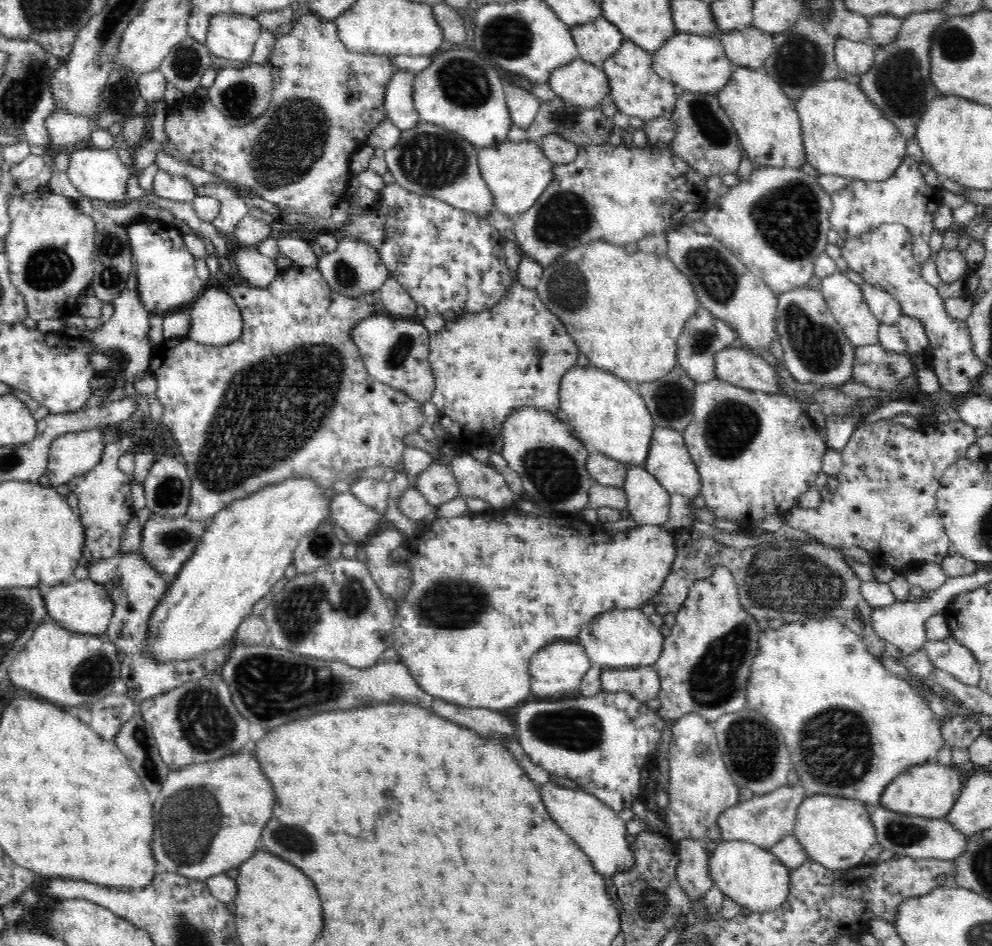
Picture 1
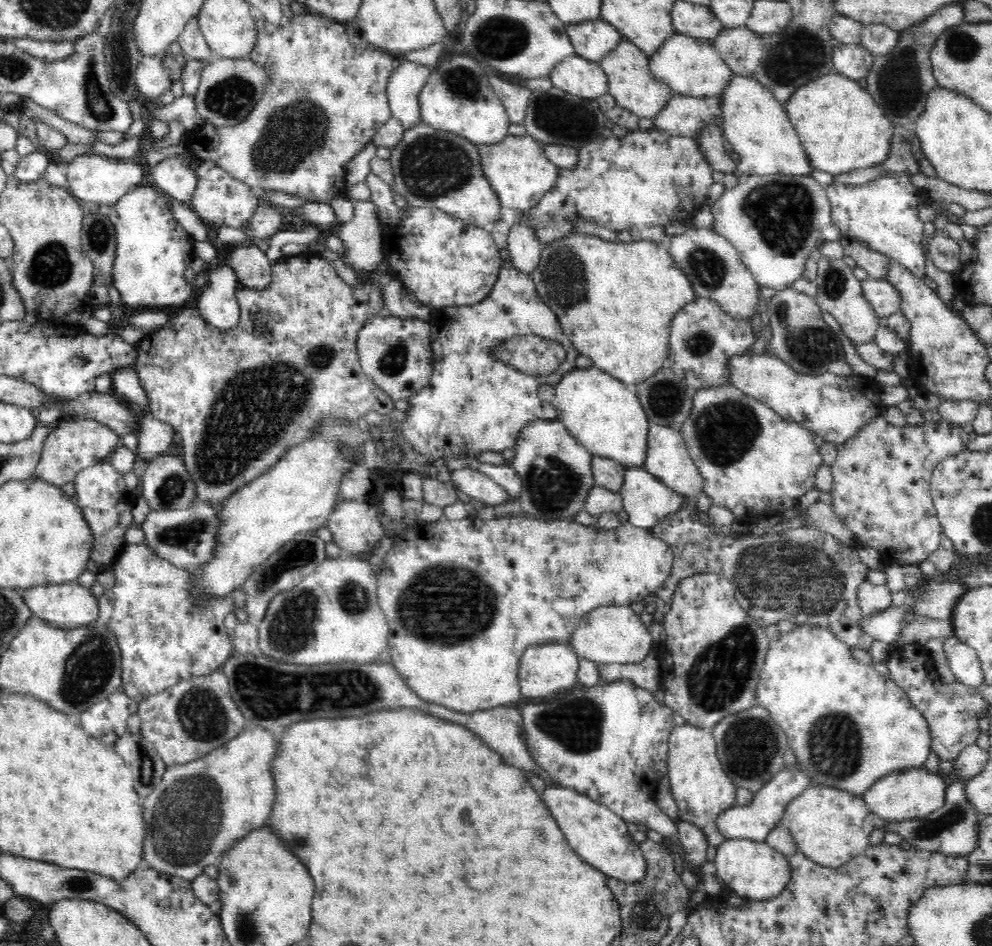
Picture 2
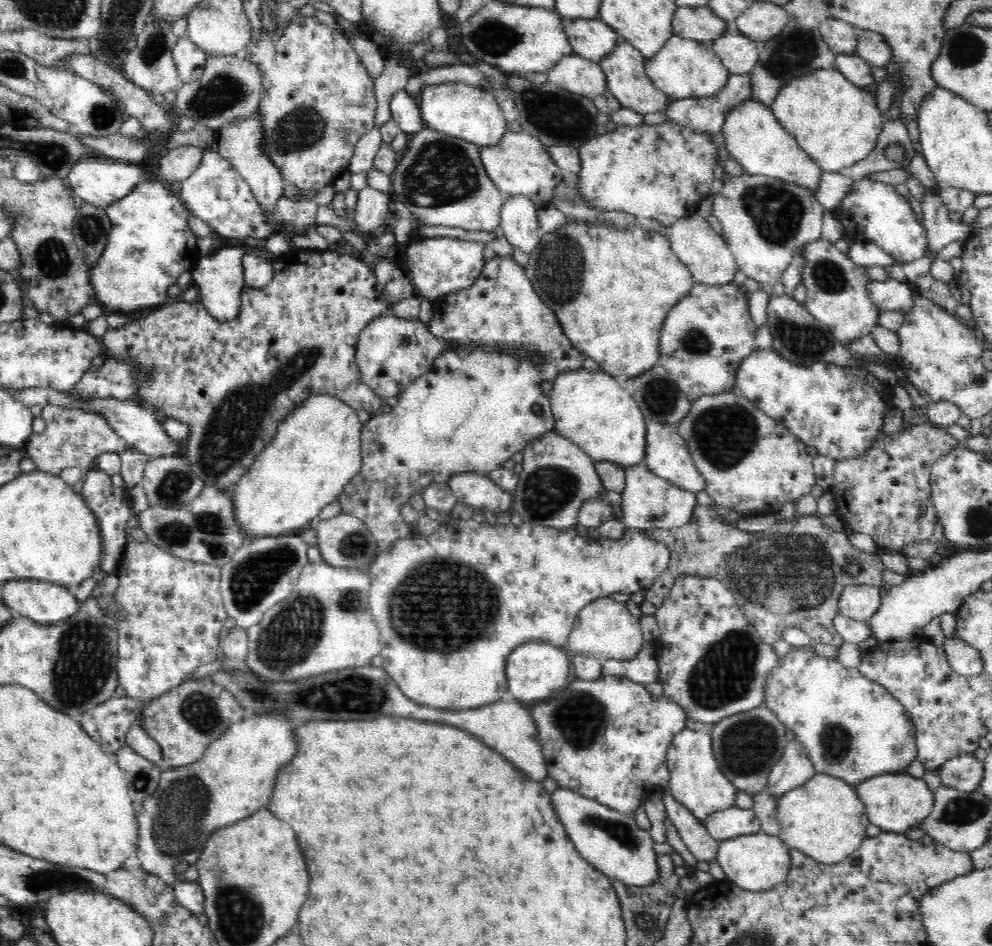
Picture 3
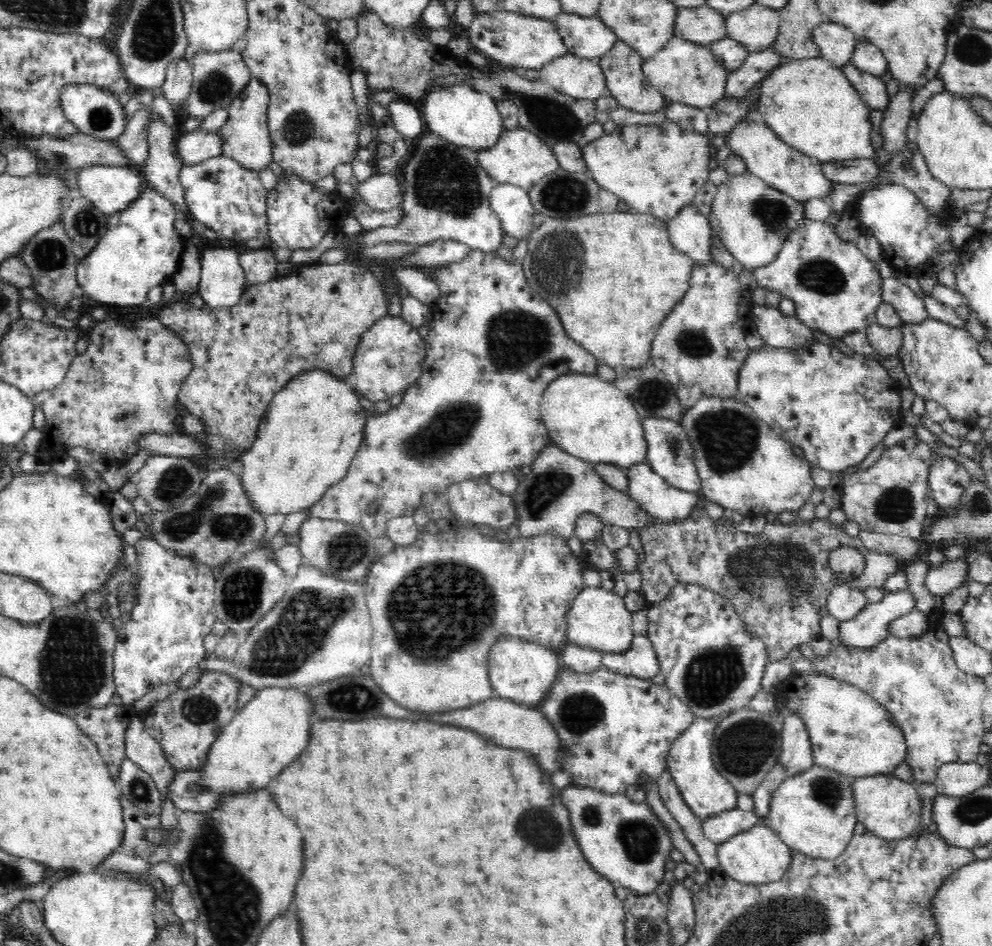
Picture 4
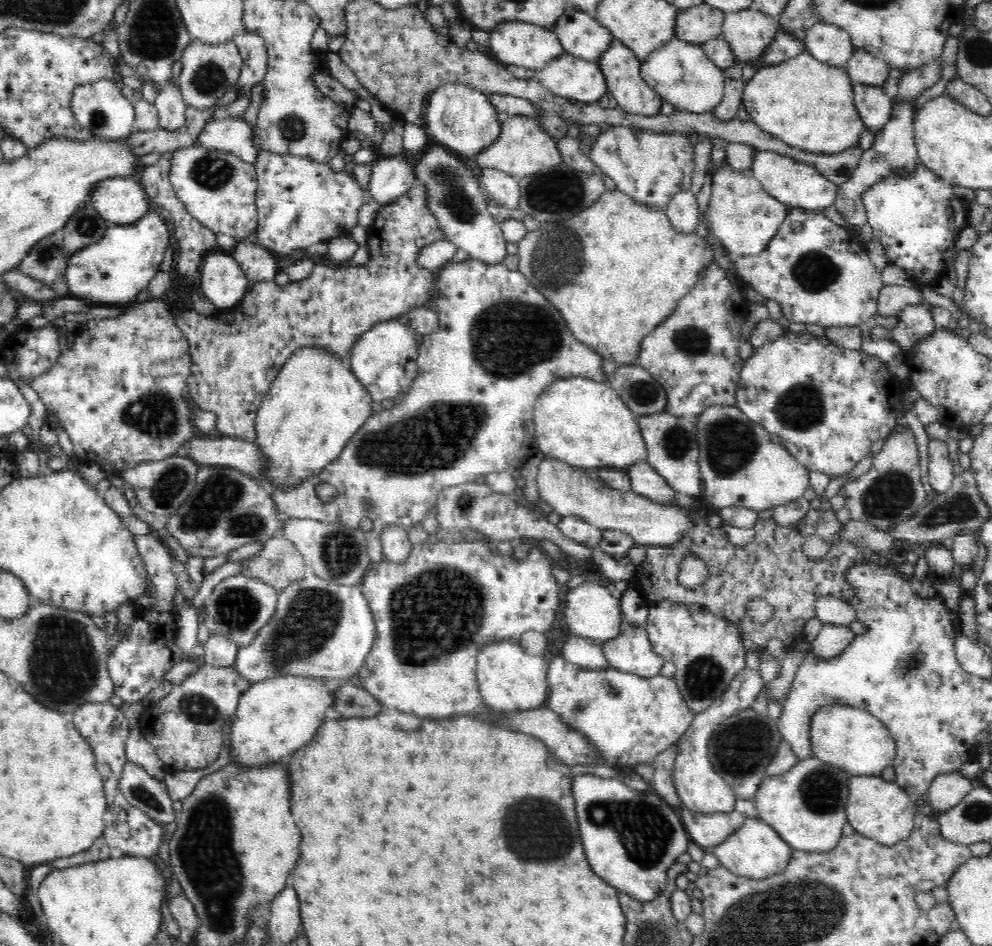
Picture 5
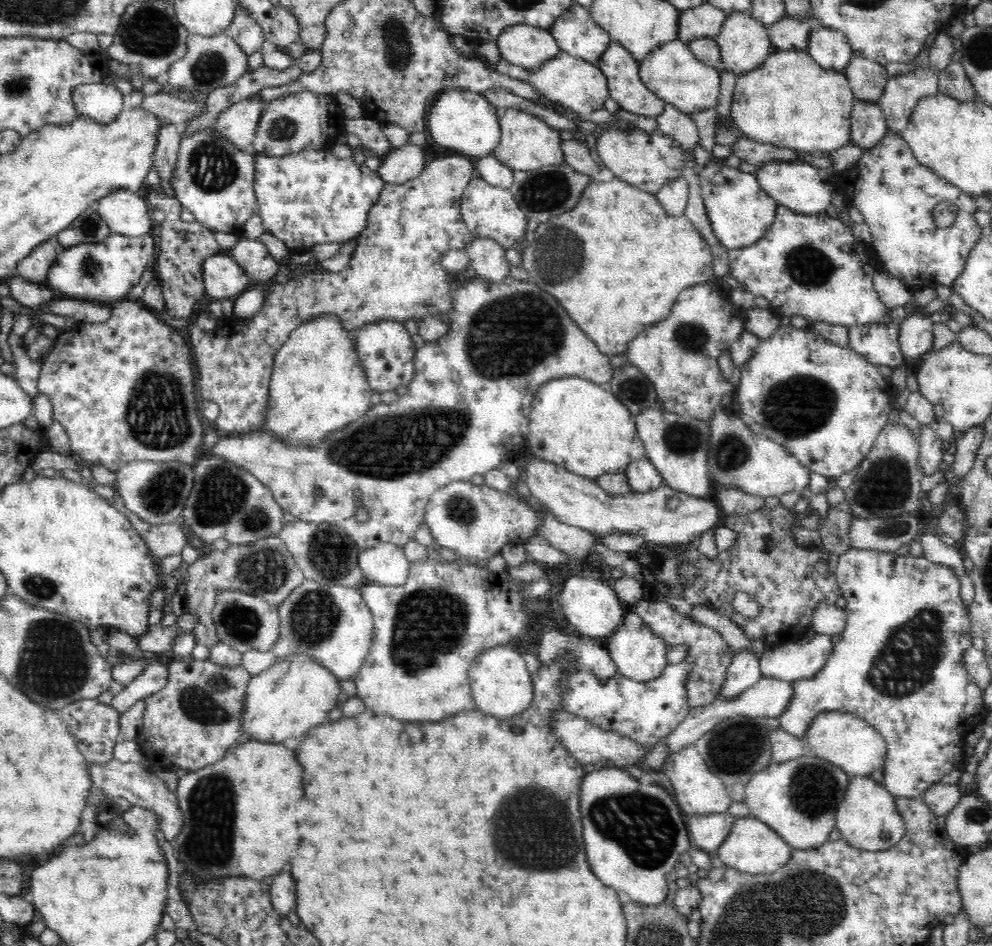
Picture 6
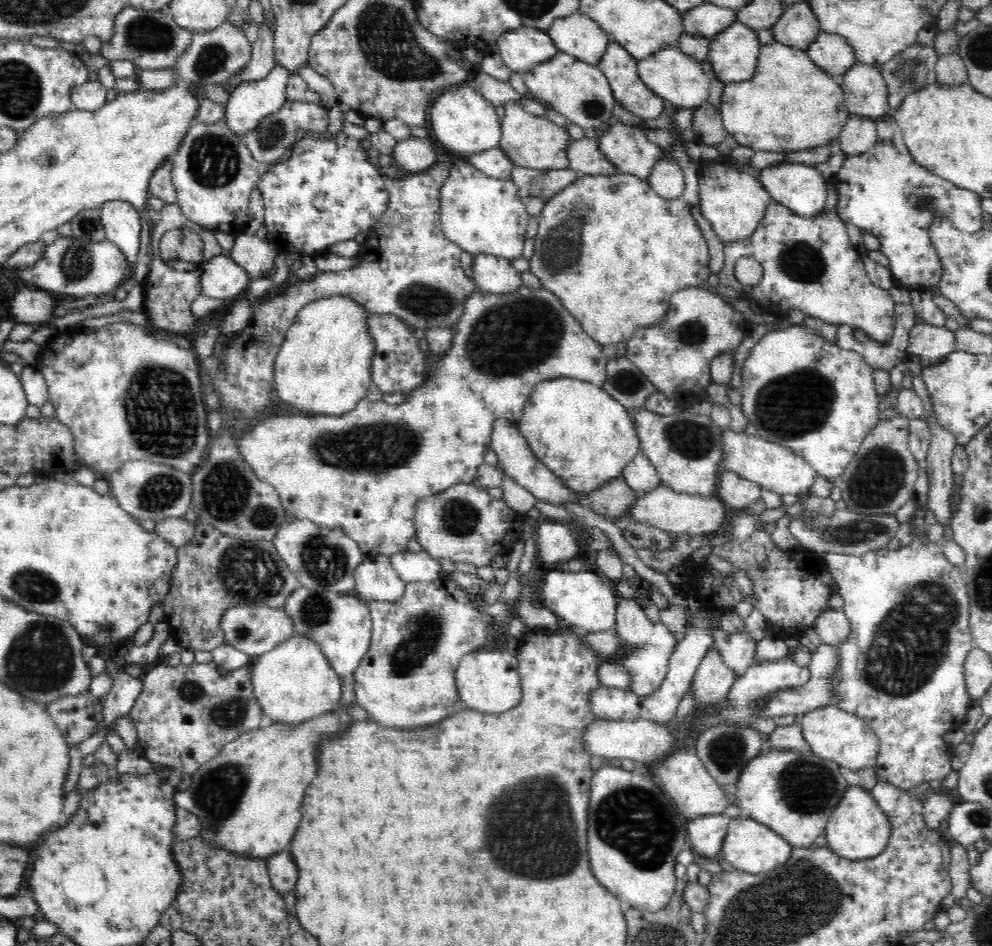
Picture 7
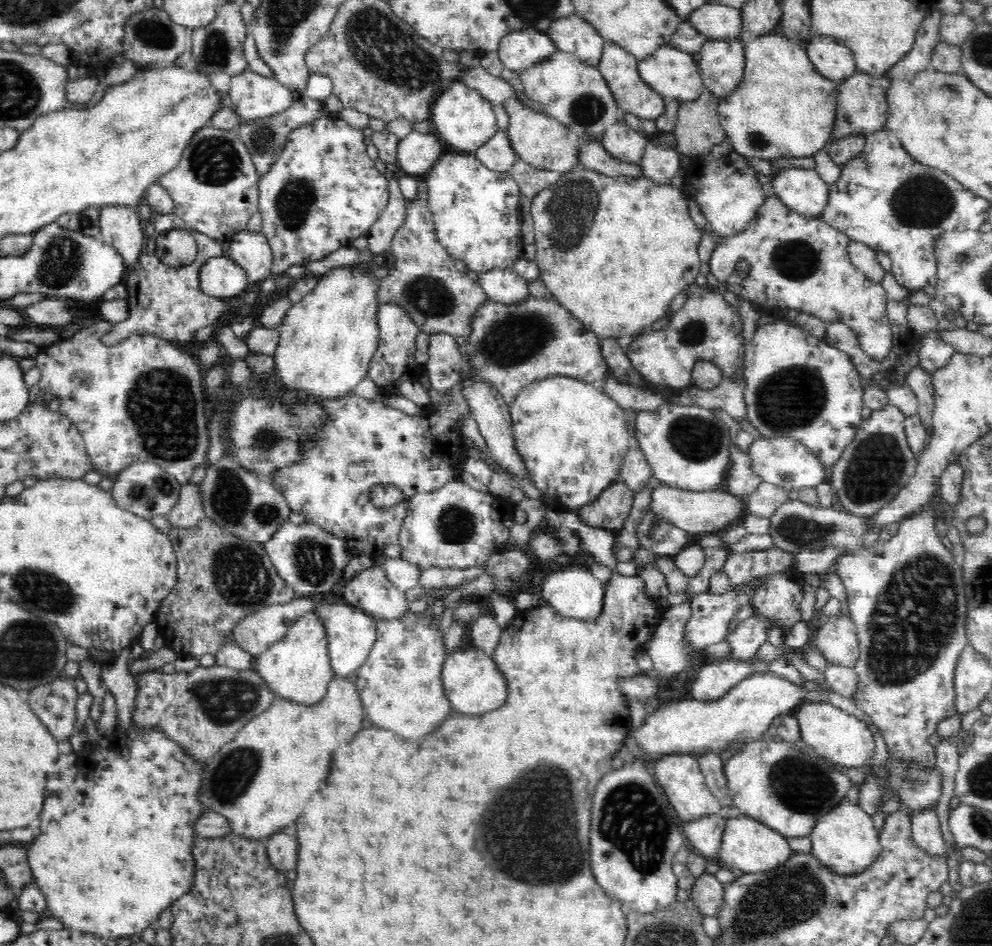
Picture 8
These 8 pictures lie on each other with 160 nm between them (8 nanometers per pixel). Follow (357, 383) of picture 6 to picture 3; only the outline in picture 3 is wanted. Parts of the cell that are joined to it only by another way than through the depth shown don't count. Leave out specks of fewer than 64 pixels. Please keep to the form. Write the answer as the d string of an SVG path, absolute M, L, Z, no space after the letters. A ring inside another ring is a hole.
M312 392L300 401L298 410L290 416L280 420L280 428L270 442L268 448L254 458L248 472L236 483L236 490L232 500L235 505L235 519L246 532L246 540L258 538L278 537L298 534L300 530L308 528L310 520L316 518L322 508L340 496L340 492L360 472L361 466L361 428L362 423L354 408L343 403L339 397L331 393Z

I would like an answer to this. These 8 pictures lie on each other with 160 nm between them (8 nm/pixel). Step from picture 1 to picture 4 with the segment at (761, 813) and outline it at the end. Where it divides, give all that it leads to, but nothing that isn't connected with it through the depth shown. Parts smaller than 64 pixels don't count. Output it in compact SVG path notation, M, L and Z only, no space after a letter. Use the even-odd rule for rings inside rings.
M796 713L779 716L782 720L782 748L779 763L789 776L794 776L814 764L812 743L804 725L804 718ZM738 808L722 811L701 820L701 830L710 841L717 845L730 840L735 833L740 833L759 824L760 818L754 812L746 812Z

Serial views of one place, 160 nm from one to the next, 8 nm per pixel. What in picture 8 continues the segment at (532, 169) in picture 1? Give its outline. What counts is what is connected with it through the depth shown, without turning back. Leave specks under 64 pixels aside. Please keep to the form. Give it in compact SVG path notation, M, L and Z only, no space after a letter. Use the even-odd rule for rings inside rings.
M518 98L508 99L503 102L503 107L509 116L507 135L510 144L520 159L535 168L568 173L575 166L579 165L579 148L584 139L577 135L572 128L556 121L545 113L534 111Z

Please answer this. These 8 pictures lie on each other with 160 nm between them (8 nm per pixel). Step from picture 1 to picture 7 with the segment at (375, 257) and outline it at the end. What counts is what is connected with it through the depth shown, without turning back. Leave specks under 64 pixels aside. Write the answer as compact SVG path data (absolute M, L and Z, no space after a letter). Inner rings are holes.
M410 136L397 141L392 154L393 164L408 174L422 173L437 163L436 149L427 137Z

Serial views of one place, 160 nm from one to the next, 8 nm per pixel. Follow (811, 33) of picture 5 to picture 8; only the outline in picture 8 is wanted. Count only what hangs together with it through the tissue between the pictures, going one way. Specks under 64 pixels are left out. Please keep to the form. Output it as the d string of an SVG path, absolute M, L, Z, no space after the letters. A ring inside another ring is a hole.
M813 35L806 49L812 66L831 81L839 83L857 71L852 50L830 36Z

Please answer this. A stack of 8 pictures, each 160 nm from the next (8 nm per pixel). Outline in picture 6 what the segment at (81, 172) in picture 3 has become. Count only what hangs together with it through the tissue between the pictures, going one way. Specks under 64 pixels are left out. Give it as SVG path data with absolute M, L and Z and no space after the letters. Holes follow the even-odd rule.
M116 191L98 200L97 213L112 234L138 239L154 229L148 210L142 194Z

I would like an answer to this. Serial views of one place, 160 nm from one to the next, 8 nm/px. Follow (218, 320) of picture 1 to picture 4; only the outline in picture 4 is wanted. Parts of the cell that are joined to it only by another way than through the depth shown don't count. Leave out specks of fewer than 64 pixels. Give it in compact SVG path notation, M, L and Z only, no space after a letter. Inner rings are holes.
M224 247L201 254L201 277L196 295L211 308L231 308L240 303L248 287L236 250Z

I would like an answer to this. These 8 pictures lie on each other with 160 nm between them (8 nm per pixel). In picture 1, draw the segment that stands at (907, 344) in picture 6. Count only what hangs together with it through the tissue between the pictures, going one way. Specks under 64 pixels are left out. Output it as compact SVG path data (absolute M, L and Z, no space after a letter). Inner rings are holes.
M864 282L859 287L866 305L881 324L895 325L903 316L896 299L881 286Z

